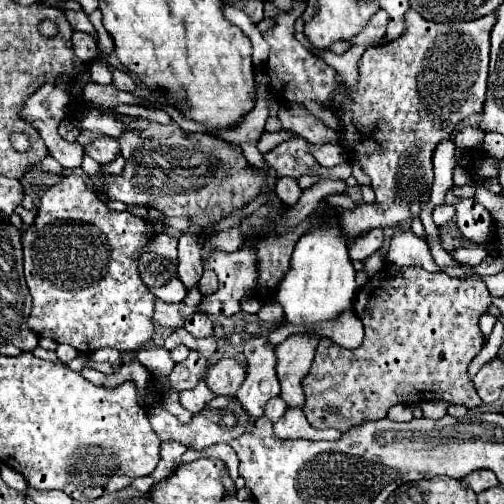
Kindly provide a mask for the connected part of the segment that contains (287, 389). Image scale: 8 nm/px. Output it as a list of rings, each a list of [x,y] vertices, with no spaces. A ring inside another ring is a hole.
[[[293,334],[275,348],[281,398],[287,402],[287,406],[301,408],[305,402],[301,380],[311,368],[317,344],[319,338],[309,338],[309,334]]]

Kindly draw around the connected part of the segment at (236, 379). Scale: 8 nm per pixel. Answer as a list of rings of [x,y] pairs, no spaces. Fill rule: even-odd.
[[[229,356],[229,358],[221,358],[213,368],[209,368],[205,382],[213,392],[213,396],[235,398],[245,378],[245,372],[247,372],[247,366],[239,364],[233,356]]]

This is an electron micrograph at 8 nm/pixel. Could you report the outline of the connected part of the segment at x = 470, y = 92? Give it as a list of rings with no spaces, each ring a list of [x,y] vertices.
[[[415,10],[405,12],[405,32],[393,42],[387,42],[379,48],[369,48],[359,60],[359,78],[357,86],[349,88],[341,74],[337,74],[337,90],[323,108],[333,110],[339,118],[339,136],[341,148],[347,152],[347,158],[357,162],[363,172],[367,172],[373,180],[373,190],[377,196],[375,204],[359,204],[357,210],[345,214],[339,210],[339,224],[347,236],[353,240],[355,236],[371,230],[371,228],[387,228],[399,226],[407,220],[419,218],[413,212],[413,206],[429,200],[431,184],[433,184],[433,152],[439,142],[451,138],[455,126],[463,122],[467,116],[479,112],[485,102],[487,90],[487,68],[489,68],[489,34],[493,30],[493,22],[497,20],[497,12],[487,14],[485,18],[477,18],[473,22],[449,22],[435,24],[421,18]]]

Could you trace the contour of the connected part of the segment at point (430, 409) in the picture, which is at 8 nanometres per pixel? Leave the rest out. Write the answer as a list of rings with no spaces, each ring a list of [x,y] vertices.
[[[429,400],[425,402],[425,418],[443,418],[447,414],[449,404],[443,400]]]

